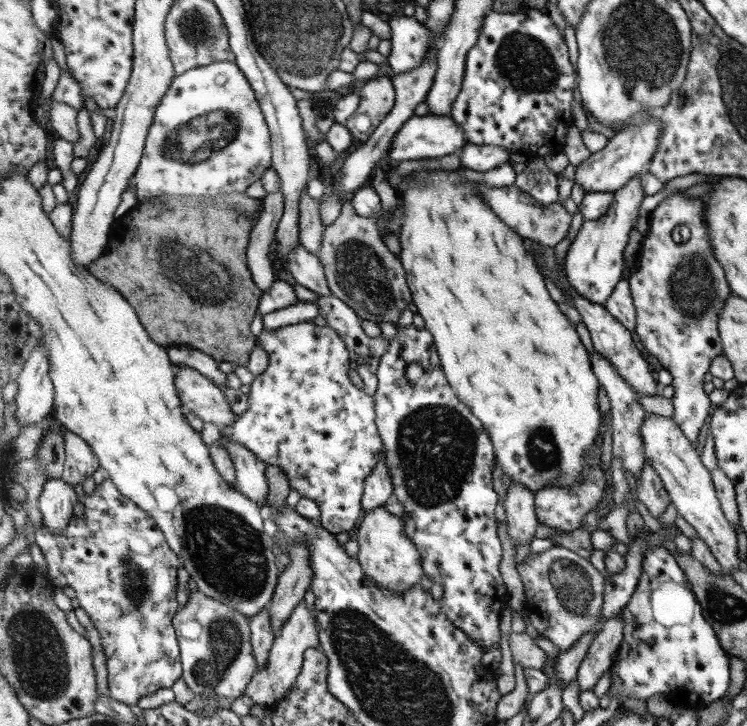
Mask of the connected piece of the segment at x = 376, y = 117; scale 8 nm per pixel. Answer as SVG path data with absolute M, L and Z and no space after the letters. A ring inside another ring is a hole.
M376 76L374 79L366 81L363 86L356 90L360 96L360 105L346 122L346 127L352 131L357 142L369 140L371 134L381 125L381 120L390 115L393 106L395 106L395 86L394 80L387 76ZM355 116L367 116L371 125L367 130L359 130L353 126Z

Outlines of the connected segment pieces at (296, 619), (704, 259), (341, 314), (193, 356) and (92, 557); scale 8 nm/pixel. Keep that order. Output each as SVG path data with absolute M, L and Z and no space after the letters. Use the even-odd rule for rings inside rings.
M301 602L288 618L285 626L276 633L276 639L267 662L265 670L258 670L254 679L247 687L243 699L250 704L273 705L282 700L295 684L304 666L304 655L308 648L322 648L319 636L320 627L316 619L316 613L307 608L305 602Z
M679 192L663 199L648 221L629 280L638 312L634 332L638 334L642 348L656 357L673 376L672 417L695 447L699 446L699 434L713 408L705 392L705 376L715 358L723 354L719 319L725 299L731 296L723 265L714 253L705 214L705 198L689 200ZM679 224L691 230L691 238L685 243L677 243L671 236L673 228Z
M335 295L320 296L316 302L319 308L319 318L324 319L326 327L335 331L347 344L347 350L351 352L351 366L364 382L364 391L371 396L375 395L379 388L378 368L382 356L388 351L390 341L382 336L371 338L363 332L360 319L354 310L338 299Z
M174 345L168 348L173 364L185 364L195 370L199 370L201 374L210 378L217 386L226 386L227 374L221 372L218 361L212 356L205 354L199 349L195 349L184 345Z
M111 477L96 485L92 497L85 494L85 512L82 518L73 515L69 527L63 533L51 533L41 524L35 532L51 581L60 589L72 587L80 608L87 610L100 632L108 668L110 695L129 706L138 706L144 696L162 688L173 688L183 677L182 651L178 633L174 627L180 605L177 602L177 570L183 560L167 543L166 534L159 528L155 518L135 501L127 498Z

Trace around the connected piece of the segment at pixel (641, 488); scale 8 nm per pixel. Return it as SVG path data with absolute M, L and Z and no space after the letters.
M648 458L643 467L643 474L637 479L637 496L640 501L647 506L650 515L655 519L661 518L667 508L671 506L670 494L661 480L659 473L653 468Z

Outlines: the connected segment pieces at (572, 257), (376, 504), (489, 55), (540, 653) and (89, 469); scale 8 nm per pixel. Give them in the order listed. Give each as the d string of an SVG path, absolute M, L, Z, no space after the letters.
M643 175L635 177L625 188L613 193L616 199L609 214L599 220L584 221L566 253L565 269L571 286L591 302L606 306L615 287L622 281L626 267L623 263L625 246L629 244L629 232L635 229L637 212L646 196L641 178Z
M386 455L375 467L374 473L366 480L366 490L362 498L365 511L375 510L383 506L394 494L391 472L386 465Z
M527 5L514 12L486 12L477 45L469 51L462 90L453 104L450 117L465 129L471 143L495 145L511 149L518 157L538 161L547 152L560 149L573 120L573 89L579 89L578 68L569 60L569 48L561 30L555 26L544 9Z
M510 633L509 647L512 661L524 669L543 669L547 663L547 652L539 648L527 633Z
M69 430L64 433L67 458L63 479L77 486L85 482L85 478L93 476L101 463L92 446L80 435Z

